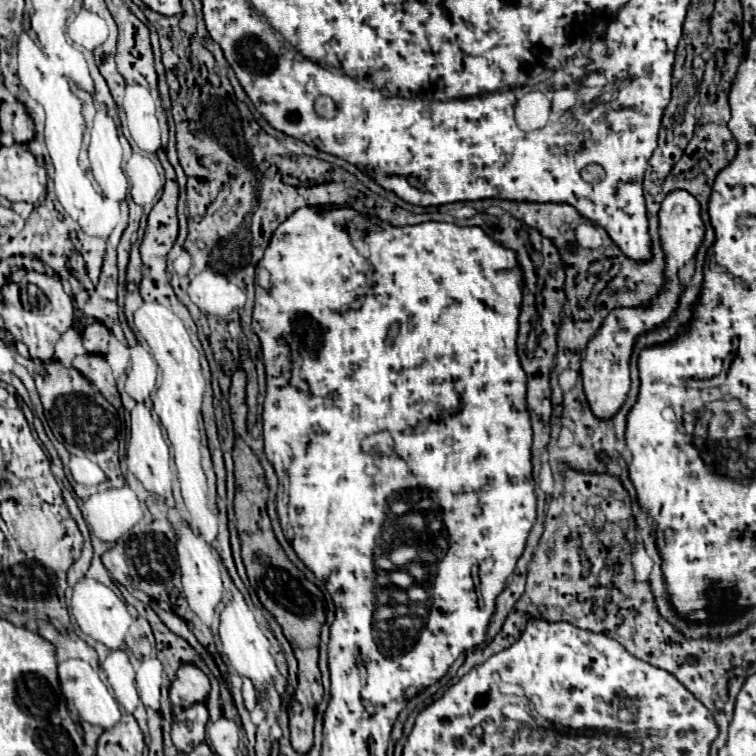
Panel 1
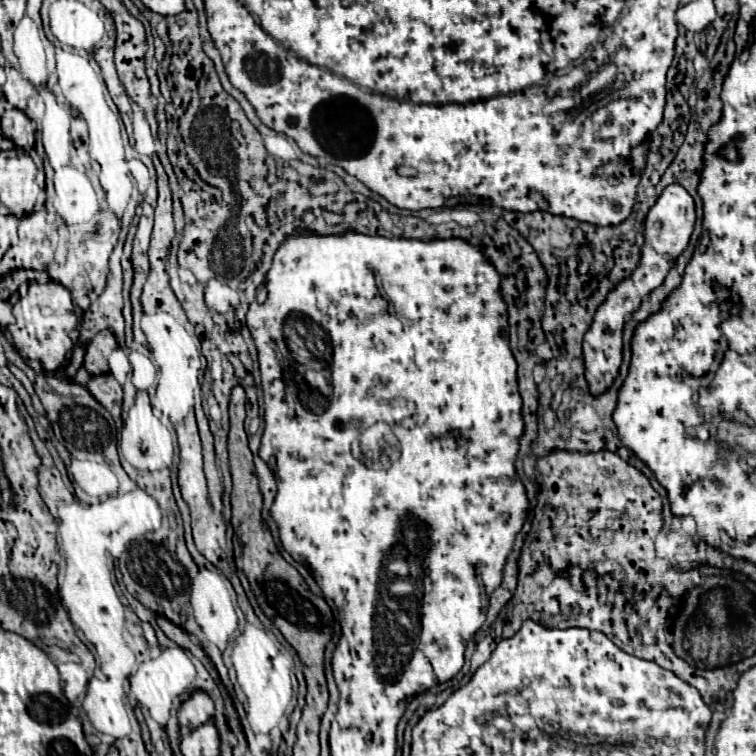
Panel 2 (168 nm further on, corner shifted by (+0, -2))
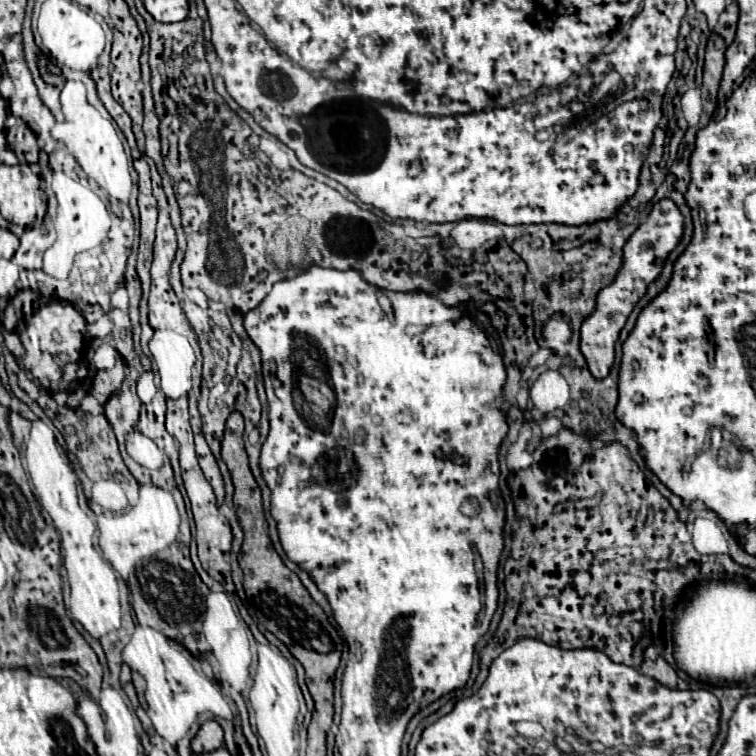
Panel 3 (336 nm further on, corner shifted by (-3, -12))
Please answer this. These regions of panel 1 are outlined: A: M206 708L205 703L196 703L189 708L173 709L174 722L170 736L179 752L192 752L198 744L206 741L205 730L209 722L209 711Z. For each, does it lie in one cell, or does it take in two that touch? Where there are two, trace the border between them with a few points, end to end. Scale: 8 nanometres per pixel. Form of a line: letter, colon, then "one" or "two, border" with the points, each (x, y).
A: one

